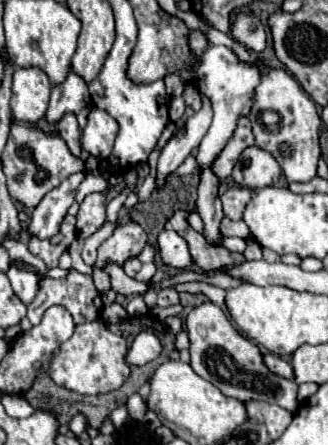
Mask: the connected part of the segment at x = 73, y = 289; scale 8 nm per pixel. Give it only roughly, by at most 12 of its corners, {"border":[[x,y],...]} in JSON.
{"border":[[71,272],[63,280],[41,274],[39,292],[27,306],[31,324],[51,306],[67,308],[75,324],[97,318],[91,276]]}

